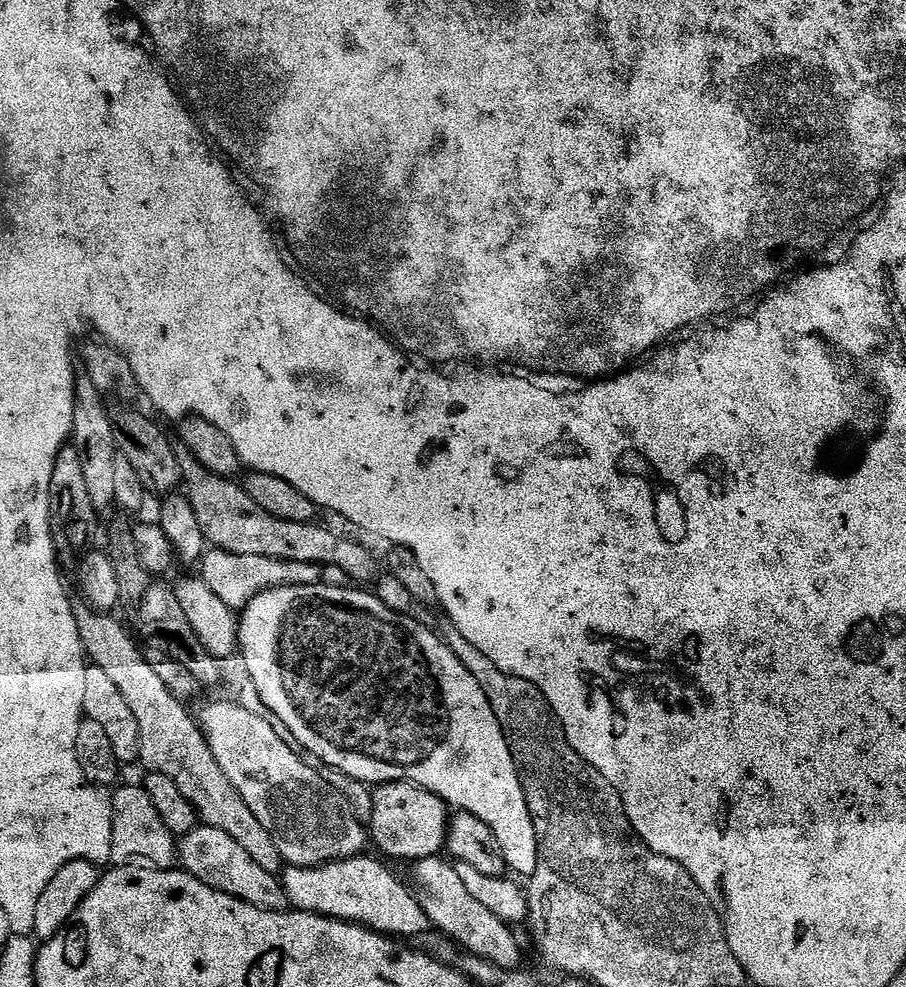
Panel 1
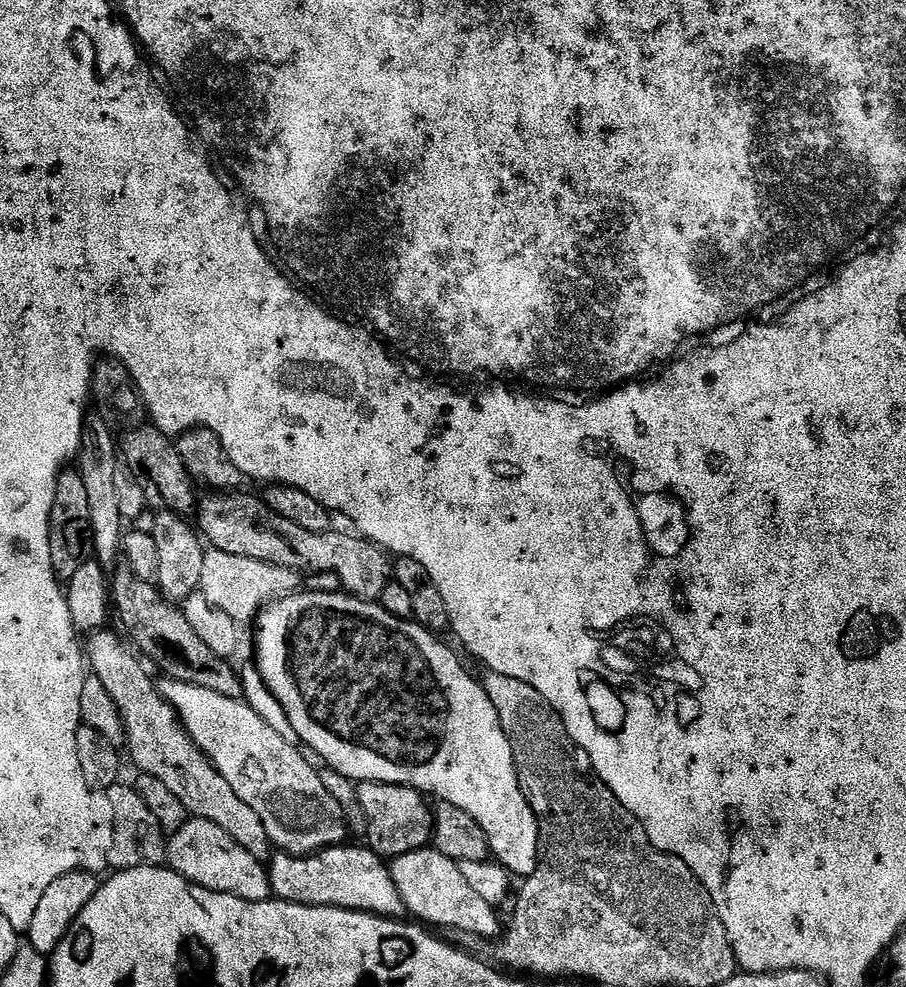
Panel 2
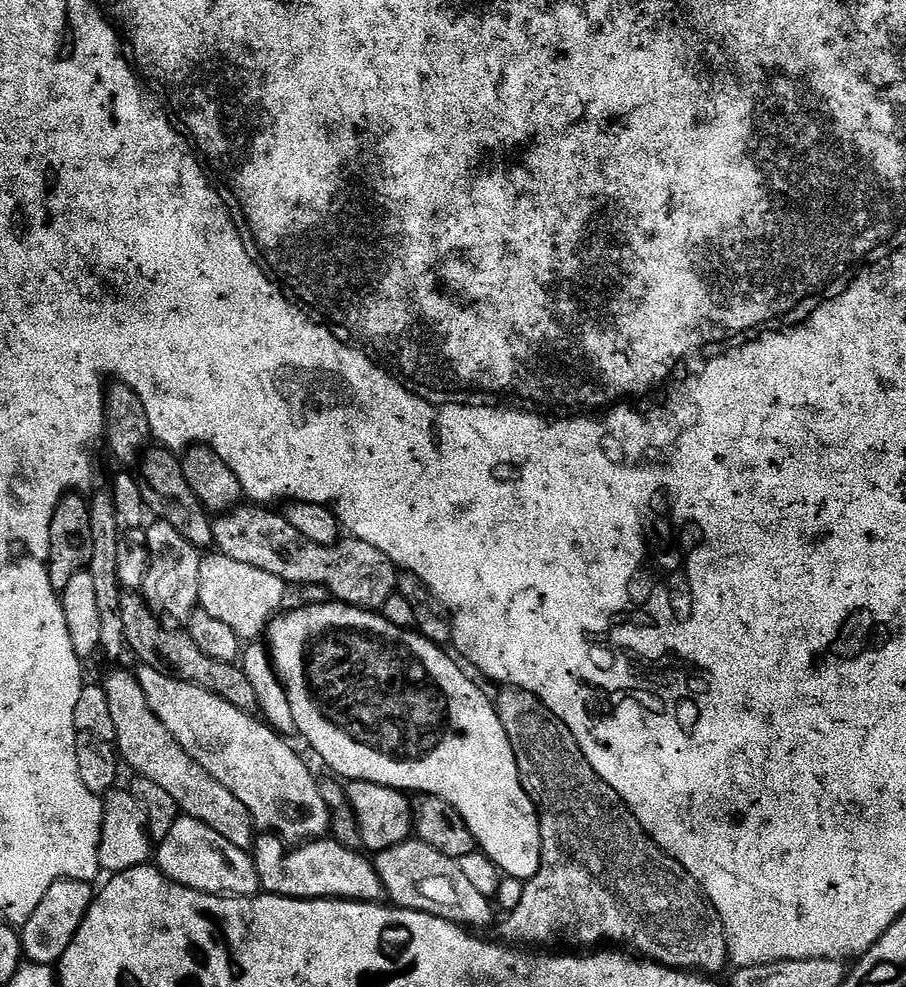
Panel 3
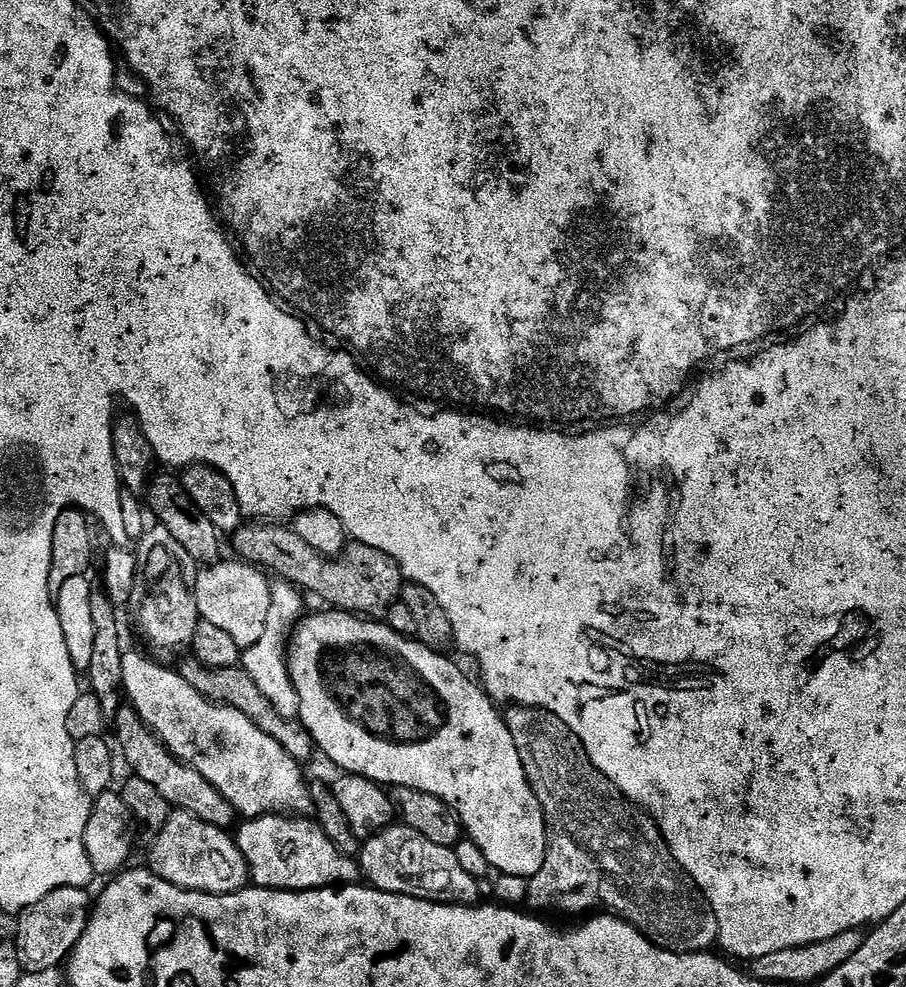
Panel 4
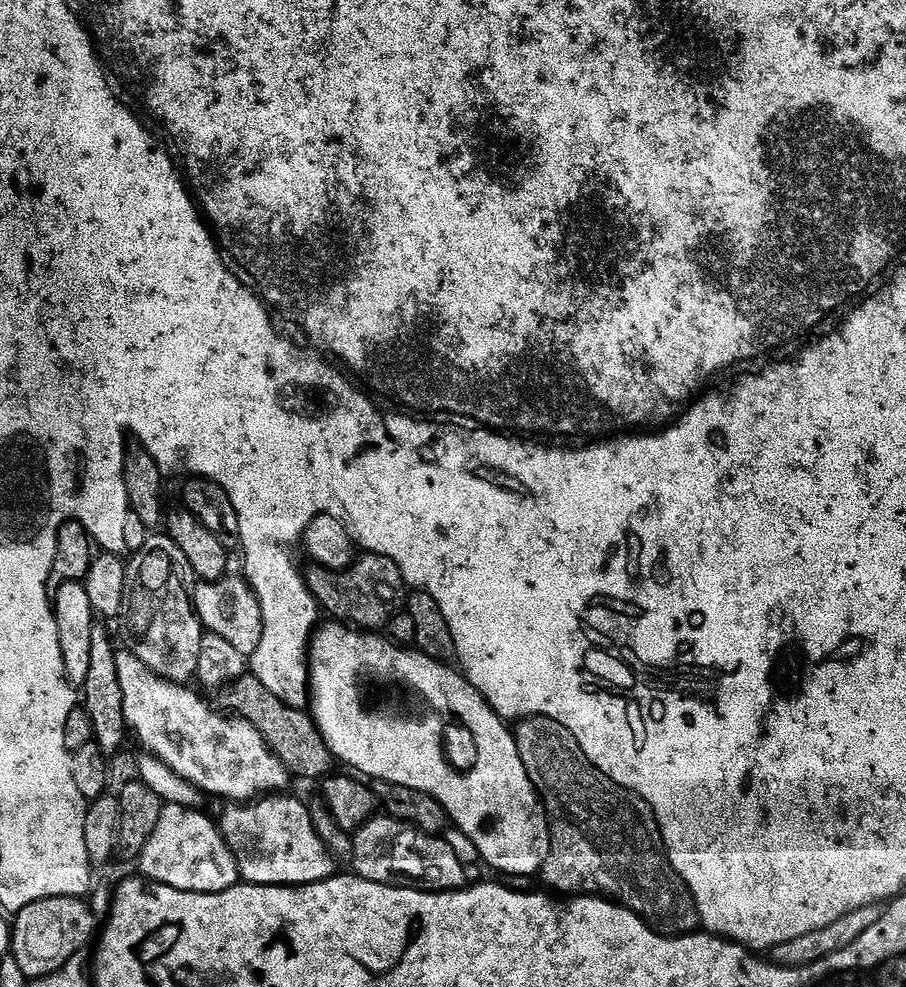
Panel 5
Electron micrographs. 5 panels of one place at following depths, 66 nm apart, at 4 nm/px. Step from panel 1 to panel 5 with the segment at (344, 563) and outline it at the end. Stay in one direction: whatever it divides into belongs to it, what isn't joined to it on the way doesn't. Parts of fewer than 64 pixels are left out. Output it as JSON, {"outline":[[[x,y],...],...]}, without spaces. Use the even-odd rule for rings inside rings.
{"outline":[[[361,555],[352,561],[345,572],[329,572],[319,566],[309,567],[306,572],[308,589],[314,594],[317,604],[329,617],[347,622],[360,630],[380,630],[397,615],[396,603],[406,596],[404,575],[390,558],[385,556]]]}

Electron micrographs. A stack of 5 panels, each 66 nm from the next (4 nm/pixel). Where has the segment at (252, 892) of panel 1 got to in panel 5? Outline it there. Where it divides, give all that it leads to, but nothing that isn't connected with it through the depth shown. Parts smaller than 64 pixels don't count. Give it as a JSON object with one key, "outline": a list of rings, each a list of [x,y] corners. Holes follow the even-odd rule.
{"outline":[[[169,804],[161,807],[158,824],[138,857],[139,875],[145,880],[165,884],[179,892],[221,892],[241,883],[240,871],[231,850],[226,846],[214,820],[203,816],[203,811]]]}

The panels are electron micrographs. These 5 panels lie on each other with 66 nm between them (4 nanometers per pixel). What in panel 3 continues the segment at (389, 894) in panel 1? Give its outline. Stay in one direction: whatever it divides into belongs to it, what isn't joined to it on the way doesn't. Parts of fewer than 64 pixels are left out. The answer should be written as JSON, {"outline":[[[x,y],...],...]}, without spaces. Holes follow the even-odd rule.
{"outline":[[[257,835],[254,859],[261,889],[274,896],[289,896],[295,900],[361,900],[367,904],[383,901],[386,893],[375,863],[363,851],[355,852],[332,839],[310,840],[288,853],[284,852],[286,844],[279,836]]]}

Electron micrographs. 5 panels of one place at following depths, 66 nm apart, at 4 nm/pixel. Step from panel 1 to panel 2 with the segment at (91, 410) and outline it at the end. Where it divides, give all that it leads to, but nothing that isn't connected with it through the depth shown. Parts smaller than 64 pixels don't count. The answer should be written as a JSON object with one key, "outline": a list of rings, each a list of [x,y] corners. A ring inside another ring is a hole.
{"outline":[[[89,415],[85,419],[76,468],[87,493],[94,560],[108,574],[113,573],[118,566],[116,558],[118,560],[121,555],[124,537],[124,519],[117,507],[115,495],[115,478],[120,472],[119,456],[118,444],[111,428],[102,422],[100,416]]]}

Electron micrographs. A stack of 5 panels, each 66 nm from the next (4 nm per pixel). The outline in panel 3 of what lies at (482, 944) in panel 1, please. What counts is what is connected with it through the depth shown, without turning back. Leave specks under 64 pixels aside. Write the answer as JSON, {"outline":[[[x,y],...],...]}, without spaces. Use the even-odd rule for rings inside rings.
{"outline":[[[418,838],[375,853],[374,863],[387,899],[397,908],[409,908],[449,920],[469,930],[484,930],[492,920],[493,901],[477,891],[462,874],[457,861]]]}

